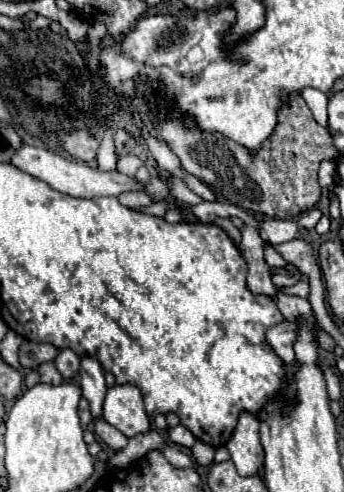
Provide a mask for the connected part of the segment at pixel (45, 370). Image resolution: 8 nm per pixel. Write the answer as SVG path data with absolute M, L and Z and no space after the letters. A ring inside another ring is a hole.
M40 363L38 365L38 373L40 373L40 381L42 383L54 383L58 385L58 381L62 381L62 375L58 373L58 369L54 367L54 363Z

